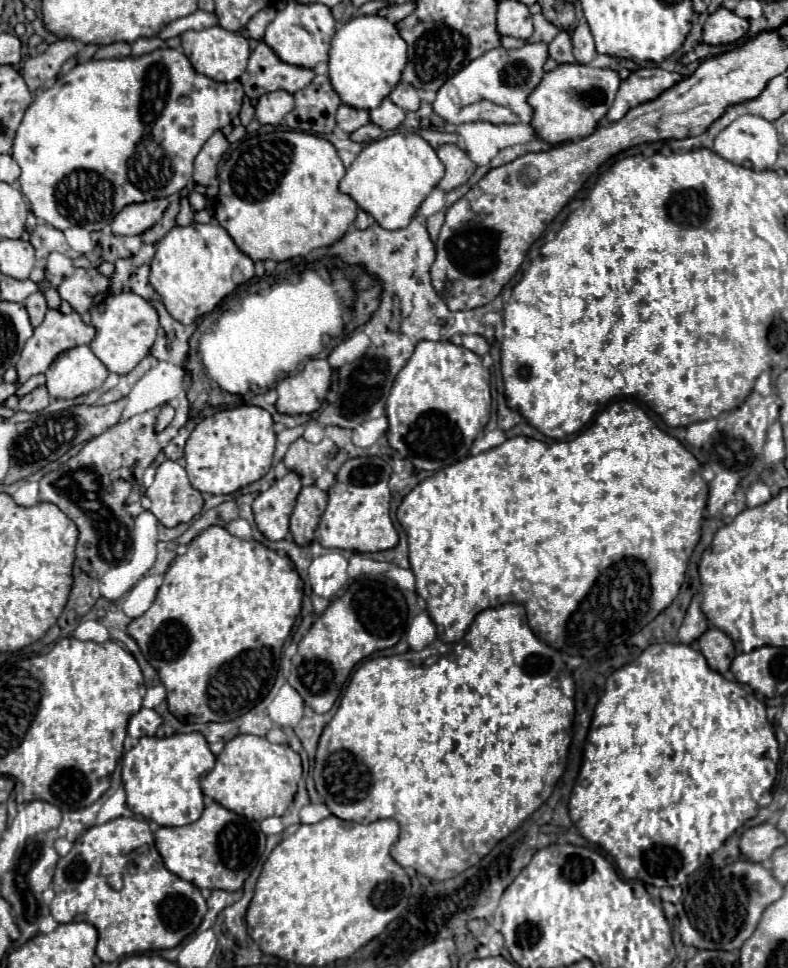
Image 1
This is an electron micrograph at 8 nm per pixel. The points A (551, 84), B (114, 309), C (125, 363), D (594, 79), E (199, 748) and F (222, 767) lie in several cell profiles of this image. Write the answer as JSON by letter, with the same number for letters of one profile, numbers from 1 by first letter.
{"A":1,"B":2,"C":2,"D":1,"E":3,"F":4}

